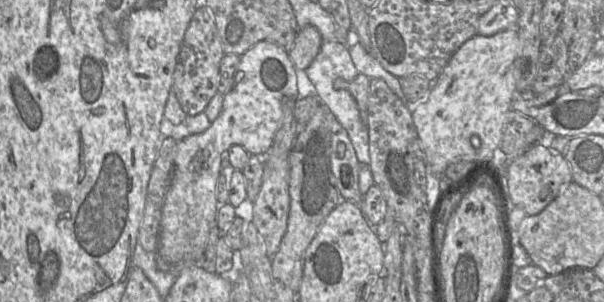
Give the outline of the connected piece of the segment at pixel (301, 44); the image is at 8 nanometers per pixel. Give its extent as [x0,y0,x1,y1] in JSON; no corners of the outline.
[288,25,321,70]

